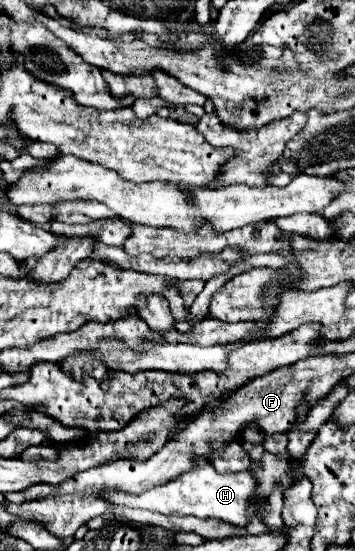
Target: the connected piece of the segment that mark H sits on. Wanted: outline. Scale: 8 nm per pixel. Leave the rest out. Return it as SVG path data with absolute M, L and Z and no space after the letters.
M197 456L197 468L193 472L185 472L177 476L177 480L171 480L169 484L129 494L129 492L101 492L105 500L109 500L115 506L127 506L127 508L143 508L151 512L159 512L165 516L195 516L195 518L219 518L229 524L245 526L247 524L247 510L249 510L249 498L253 490L257 488L257 480L251 472L225 472L219 474L209 460L201 460Z

